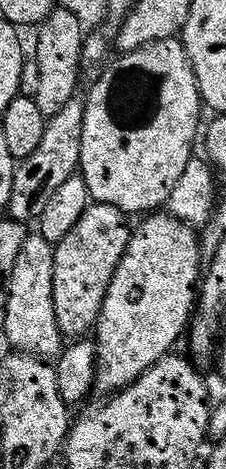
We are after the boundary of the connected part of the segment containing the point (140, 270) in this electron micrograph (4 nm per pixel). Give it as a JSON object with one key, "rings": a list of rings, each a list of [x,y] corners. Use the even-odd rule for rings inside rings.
{"rings":[[[148,215],[143,218],[144,221],[140,226],[135,226],[131,239],[128,241],[126,255],[122,259],[122,263],[118,267],[118,271],[114,275],[114,279],[110,283],[110,291],[106,291],[106,299],[104,306],[100,312],[100,318],[94,330],[94,344],[96,346],[96,387],[95,392],[108,393],[104,395],[115,395],[122,389],[128,389],[144,374],[147,369],[157,365],[163,357],[169,356],[173,352],[172,349],[180,341],[180,336],[185,336],[186,330],[189,328],[190,322],[194,317],[194,310],[198,305],[198,282],[202,277],[202,256],[200,249],[200,238],[197,230],[190,225],[183,225],[171,215],[163,215],[164,217],[156,217],[160,215]]]}

